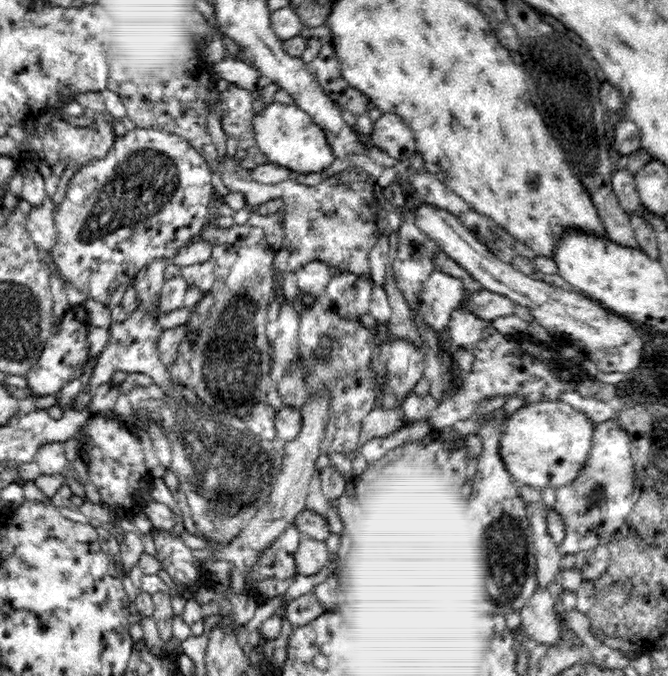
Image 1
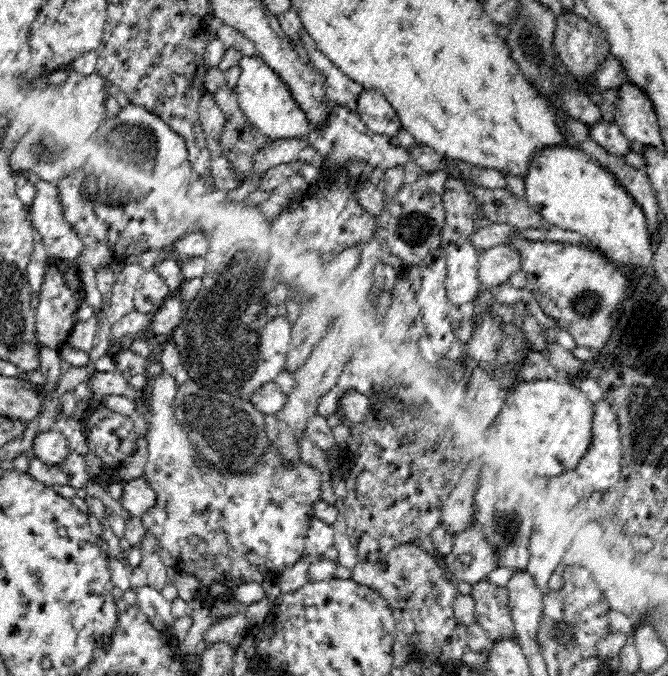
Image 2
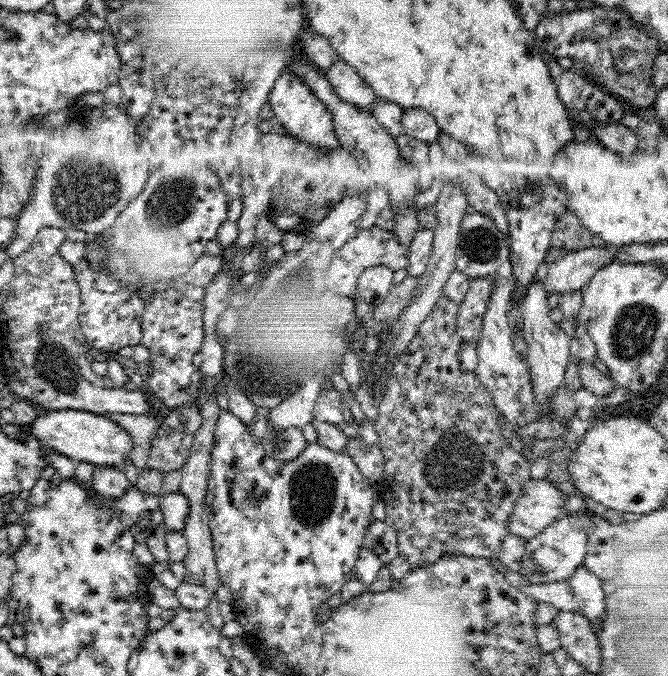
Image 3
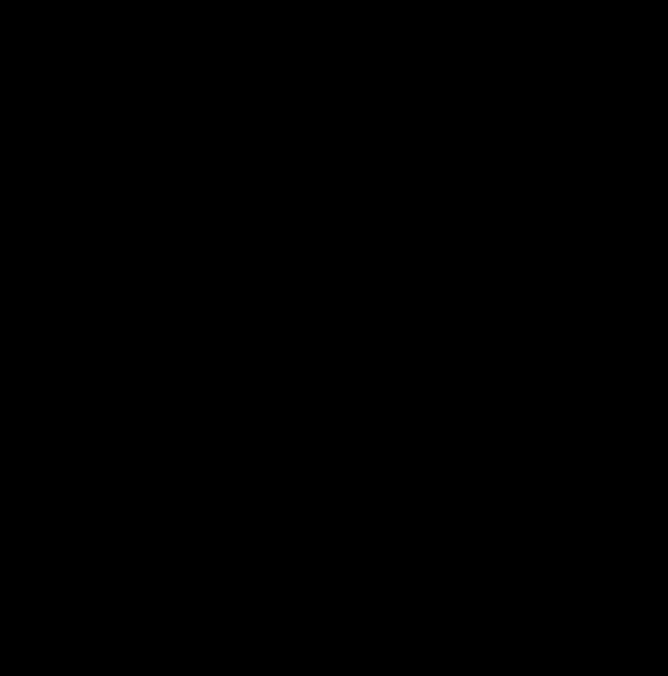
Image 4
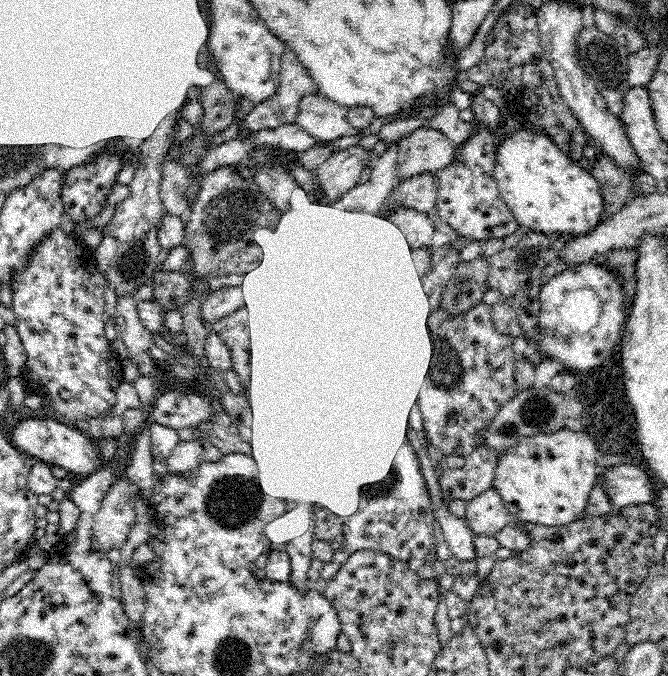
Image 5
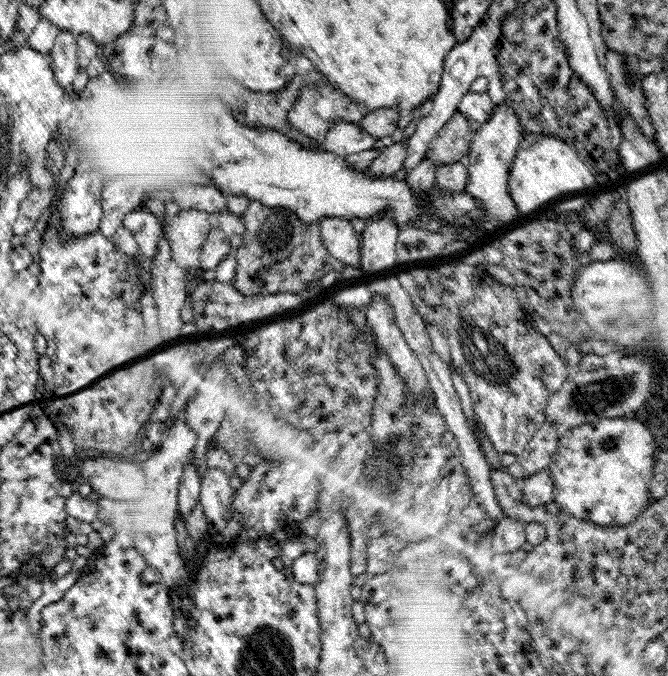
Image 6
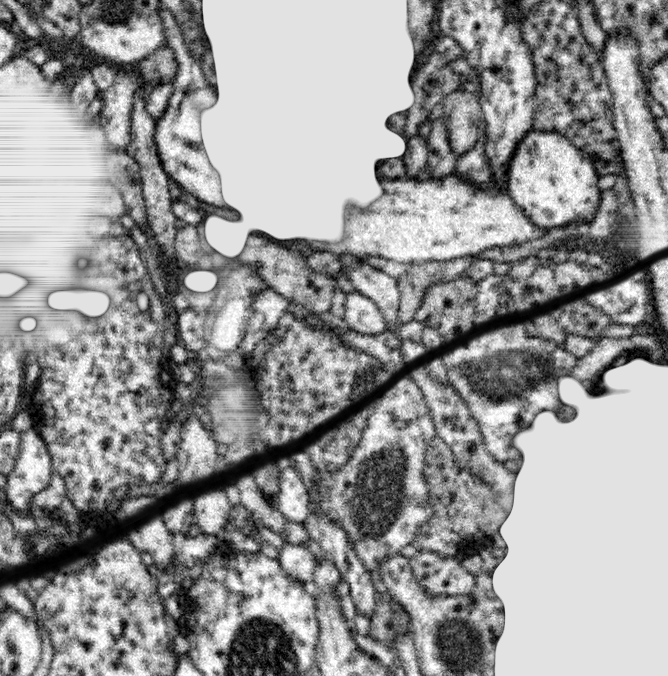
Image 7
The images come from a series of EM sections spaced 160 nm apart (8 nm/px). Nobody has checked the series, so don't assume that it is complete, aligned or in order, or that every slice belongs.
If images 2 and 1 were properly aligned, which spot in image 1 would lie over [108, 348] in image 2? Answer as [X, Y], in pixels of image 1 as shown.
[116, 373]

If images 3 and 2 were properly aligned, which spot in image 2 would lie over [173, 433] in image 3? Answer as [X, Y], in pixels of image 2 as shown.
[117, 415]

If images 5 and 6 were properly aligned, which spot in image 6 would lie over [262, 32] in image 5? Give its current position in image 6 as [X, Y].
[273, 36]

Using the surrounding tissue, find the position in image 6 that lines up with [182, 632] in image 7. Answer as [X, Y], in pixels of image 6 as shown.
[182, 638]

